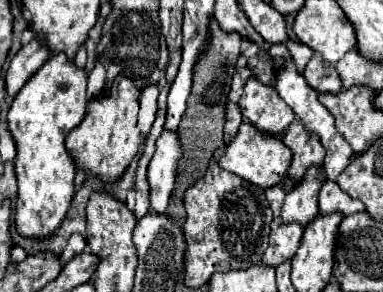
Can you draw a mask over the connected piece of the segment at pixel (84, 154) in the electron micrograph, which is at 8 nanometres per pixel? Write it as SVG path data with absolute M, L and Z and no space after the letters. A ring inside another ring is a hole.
M119 74L111 88L103 90L87 104L87 114L83 122L69 132L65 144L77 166L83 166L87 174L97 174L101 180L113 182L123 170L129 166L133 156L139 150L141 132L137 128L137 112L139 112L139 88L133 78Z

